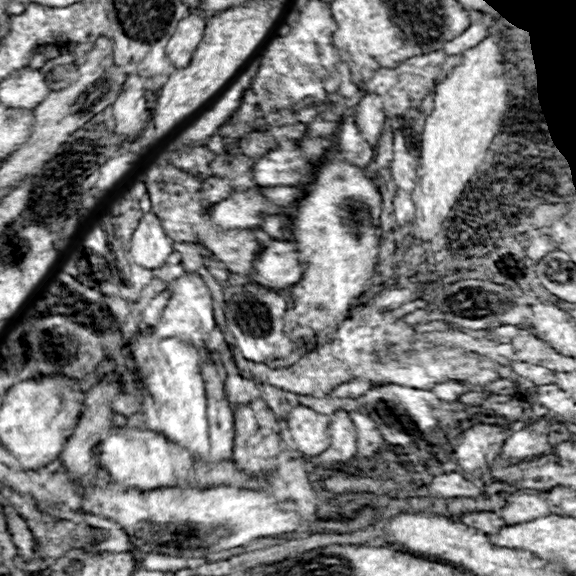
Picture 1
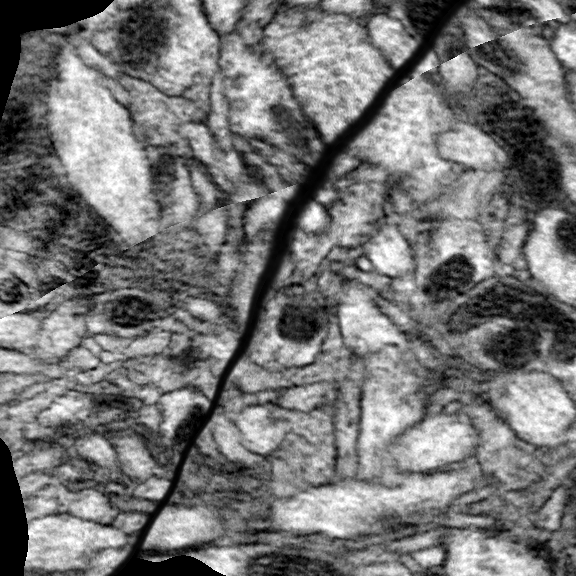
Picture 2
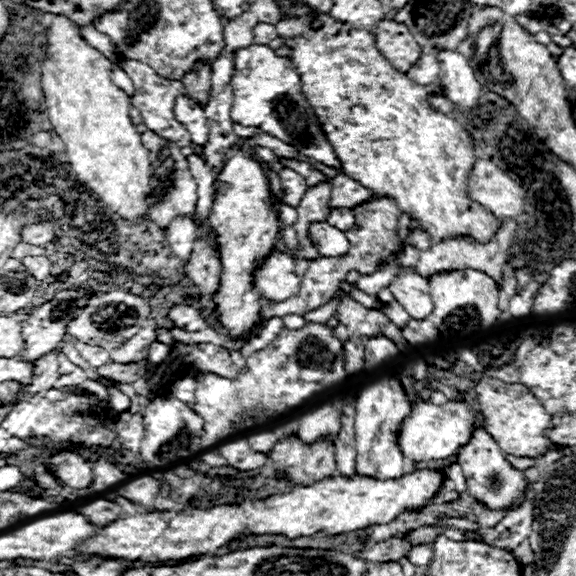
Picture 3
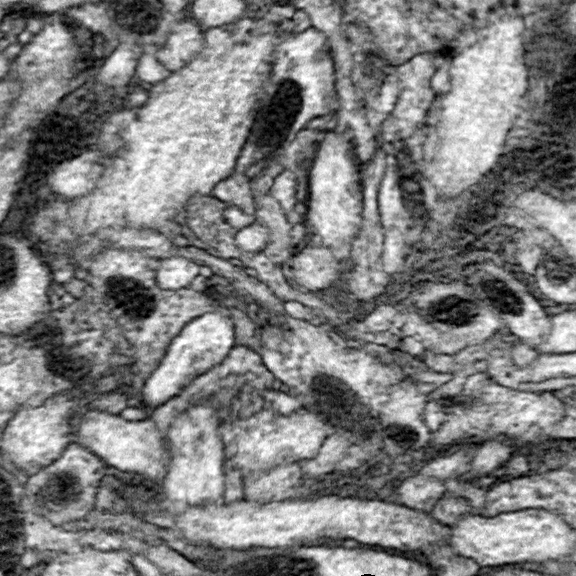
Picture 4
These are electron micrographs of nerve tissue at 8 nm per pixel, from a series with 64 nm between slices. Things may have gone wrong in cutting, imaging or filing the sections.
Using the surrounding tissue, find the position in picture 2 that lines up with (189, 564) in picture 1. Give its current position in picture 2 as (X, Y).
(384, 549)

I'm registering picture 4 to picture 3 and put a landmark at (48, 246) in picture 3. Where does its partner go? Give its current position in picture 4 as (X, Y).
(520, 233)

